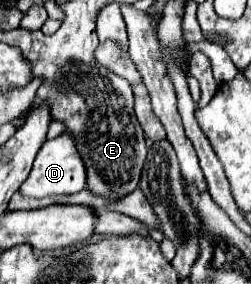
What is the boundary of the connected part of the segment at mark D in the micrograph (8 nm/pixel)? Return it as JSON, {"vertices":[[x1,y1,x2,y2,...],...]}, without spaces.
{"vertices":[[61,133,59,137,45,141,39,149,33,169,19,191,27,197,53,197,53,195,73,195,85,189,85,165,77,153,75,141,71,135]]}

